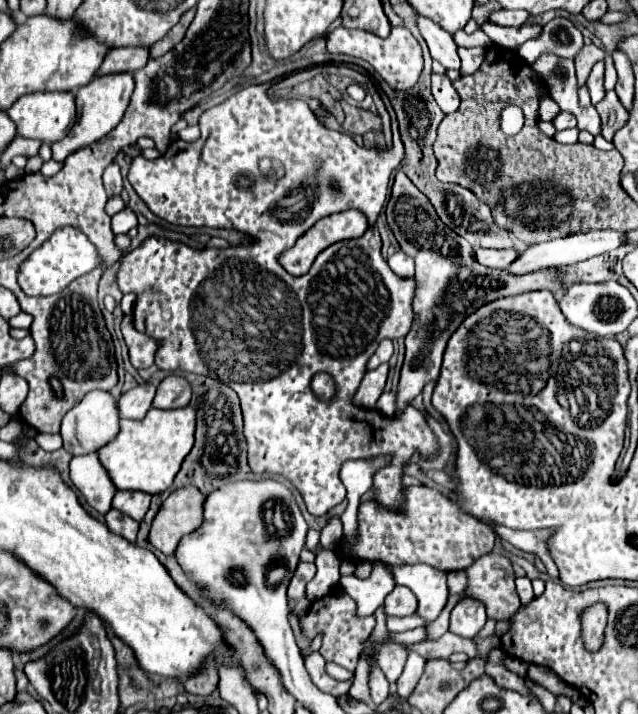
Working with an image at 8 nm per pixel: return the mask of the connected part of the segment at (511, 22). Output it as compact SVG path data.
M516 10L516 12L494 12L490 20L500 24L500 26L514 26L514 28L518 28L518 26L526 24L530 18L532 18L532 14L528 10Z

